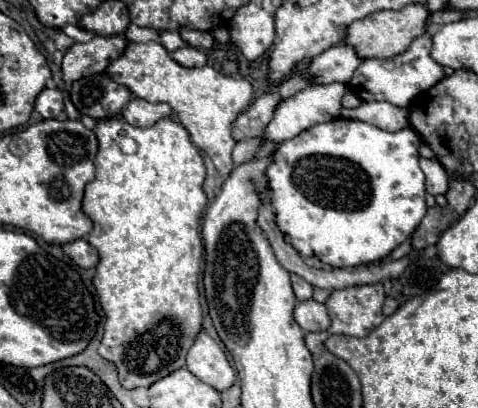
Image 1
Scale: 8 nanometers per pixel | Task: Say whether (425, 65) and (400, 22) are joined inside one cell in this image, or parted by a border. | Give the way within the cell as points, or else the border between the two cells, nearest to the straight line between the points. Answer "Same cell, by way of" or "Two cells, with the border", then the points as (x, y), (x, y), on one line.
Two cells, with the border (364, 59), (385, 59), (398, 56), (409, 48), (413, 40), (430, 32)

